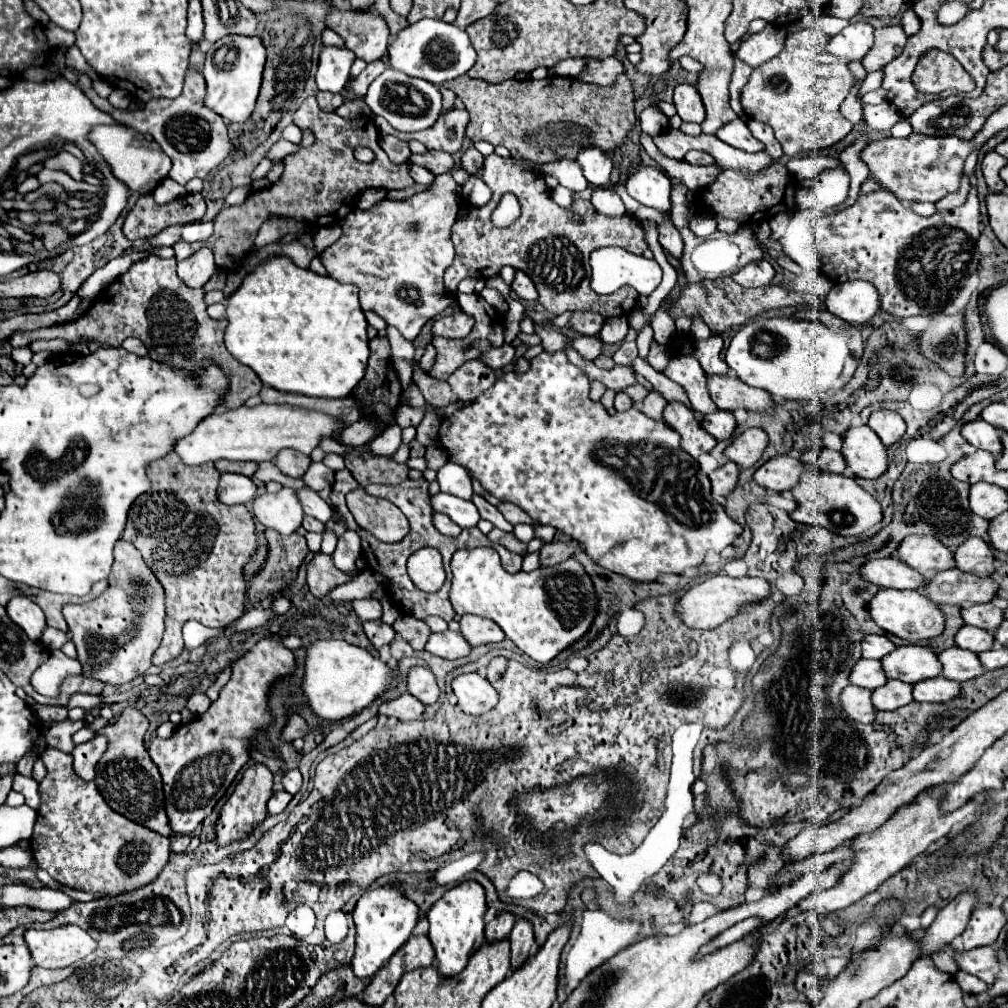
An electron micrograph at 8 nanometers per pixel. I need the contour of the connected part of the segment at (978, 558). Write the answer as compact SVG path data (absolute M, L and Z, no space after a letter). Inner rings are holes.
M980 537L966 539L954 551L954 561L956 561L956 569L966 571L966 573L974 573L978 577L988 577L994 571L992 547Z

